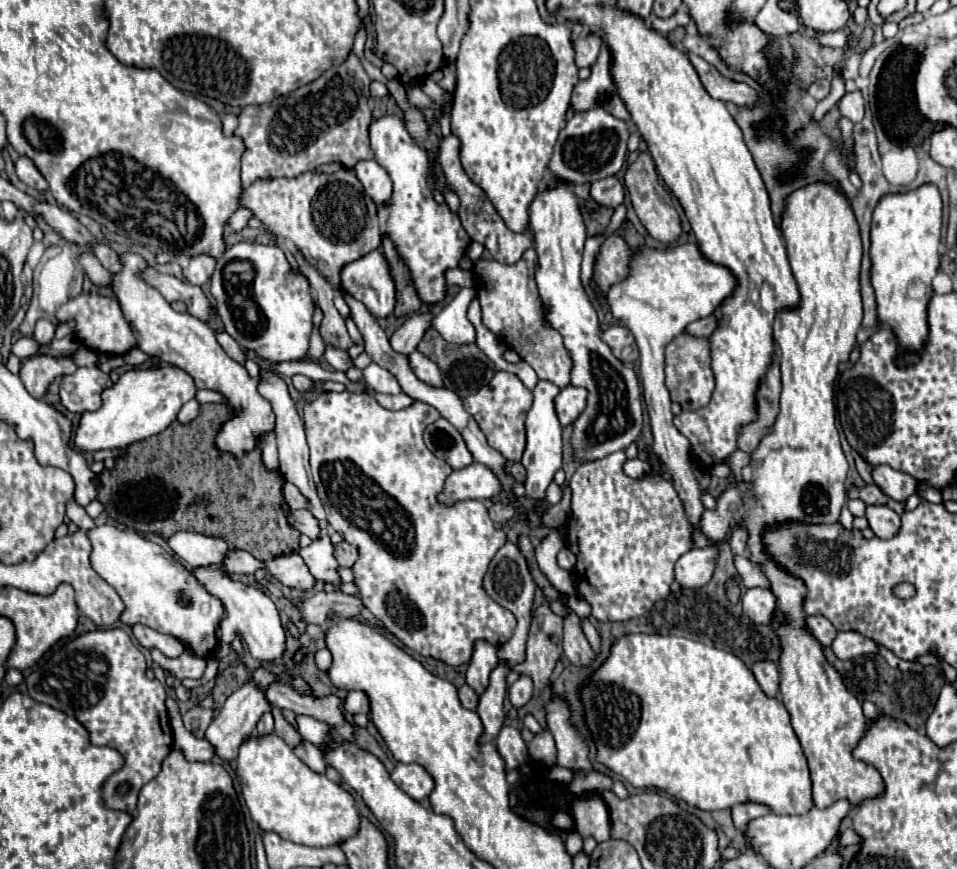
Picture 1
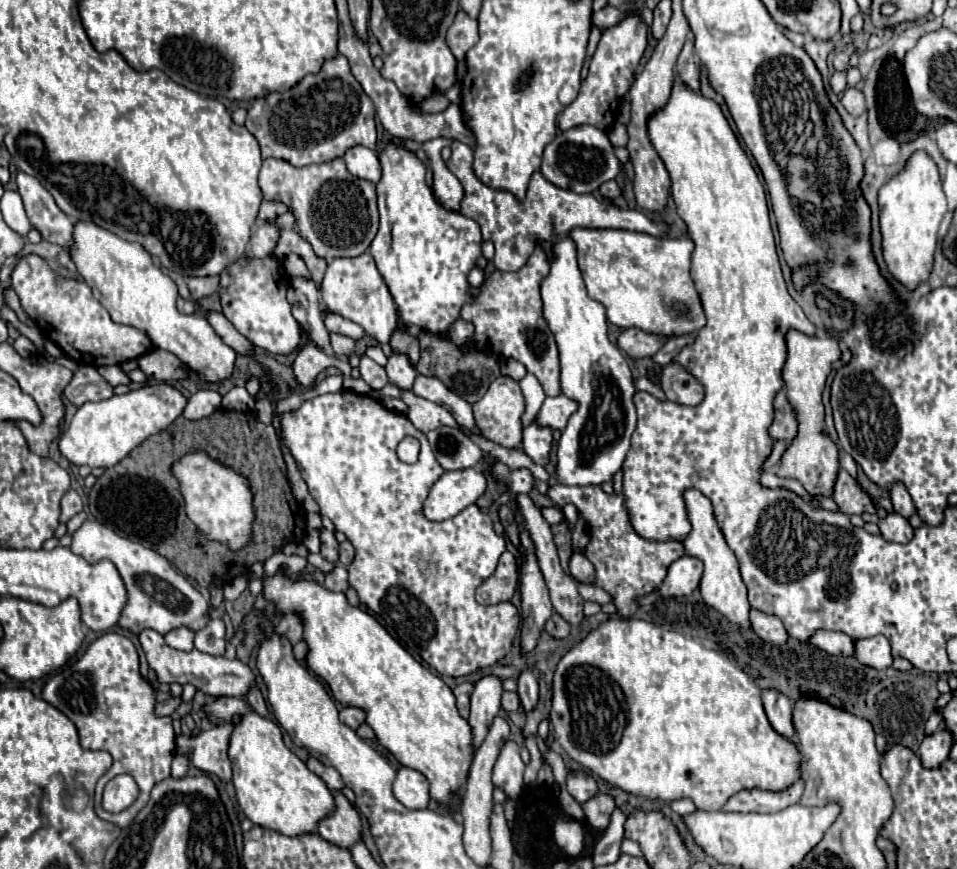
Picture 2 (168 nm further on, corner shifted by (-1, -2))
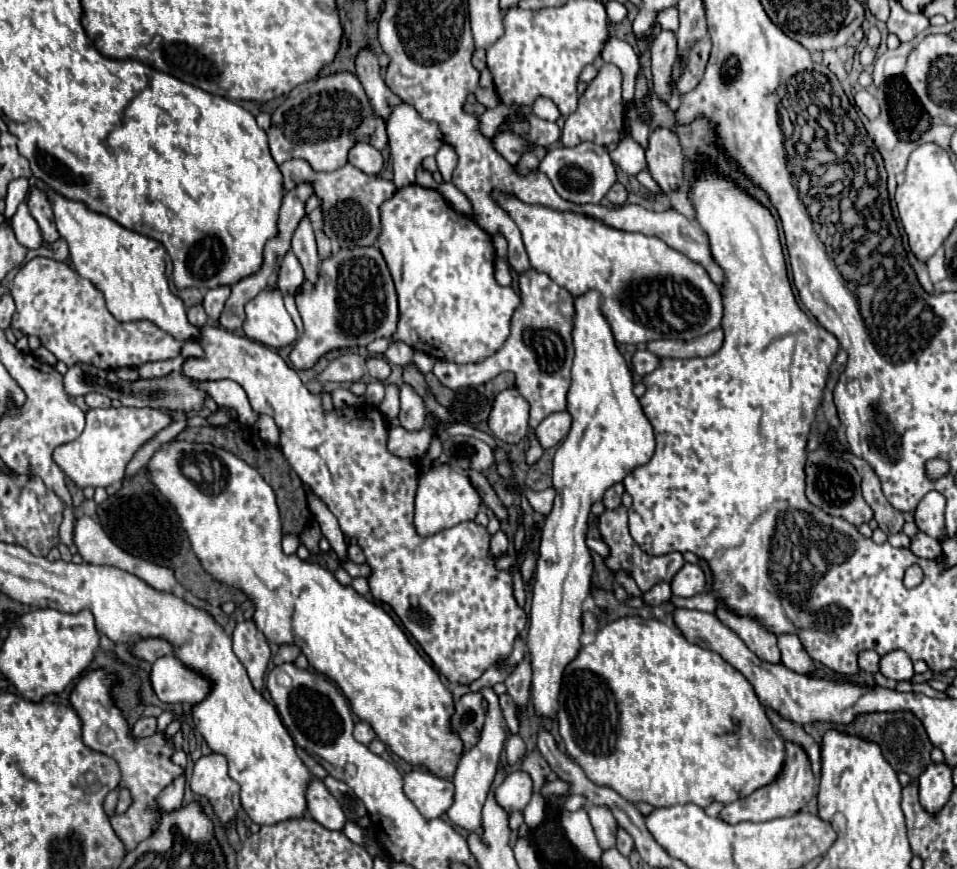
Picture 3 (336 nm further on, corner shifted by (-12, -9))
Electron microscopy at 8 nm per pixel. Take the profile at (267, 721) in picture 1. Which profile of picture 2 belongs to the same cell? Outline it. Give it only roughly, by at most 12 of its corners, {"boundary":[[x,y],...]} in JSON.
{"boundary":[[254,684],[248,688],[246,702],[260,714],[268,716],[262,690]]}

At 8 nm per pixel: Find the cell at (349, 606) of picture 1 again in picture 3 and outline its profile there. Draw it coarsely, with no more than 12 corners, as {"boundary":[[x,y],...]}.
{"boundary":[[281,645],[273,663],[295,661],[301,649],[297,645]]}

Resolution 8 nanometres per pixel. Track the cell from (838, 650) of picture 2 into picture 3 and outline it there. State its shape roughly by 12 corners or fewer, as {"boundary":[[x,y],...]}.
{"boundary":[[875,651],[859,653],[859,669],[879,671],[879,655]]}

